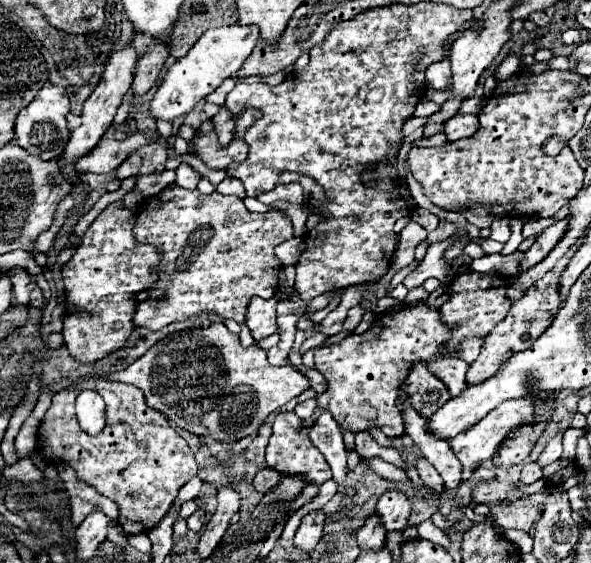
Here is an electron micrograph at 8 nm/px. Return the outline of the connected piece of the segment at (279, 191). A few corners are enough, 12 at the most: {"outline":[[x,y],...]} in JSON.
{"outline":[[279,184],[260,194],[258,200],[272,204],[287,200],[303,204],[301,184]]}

